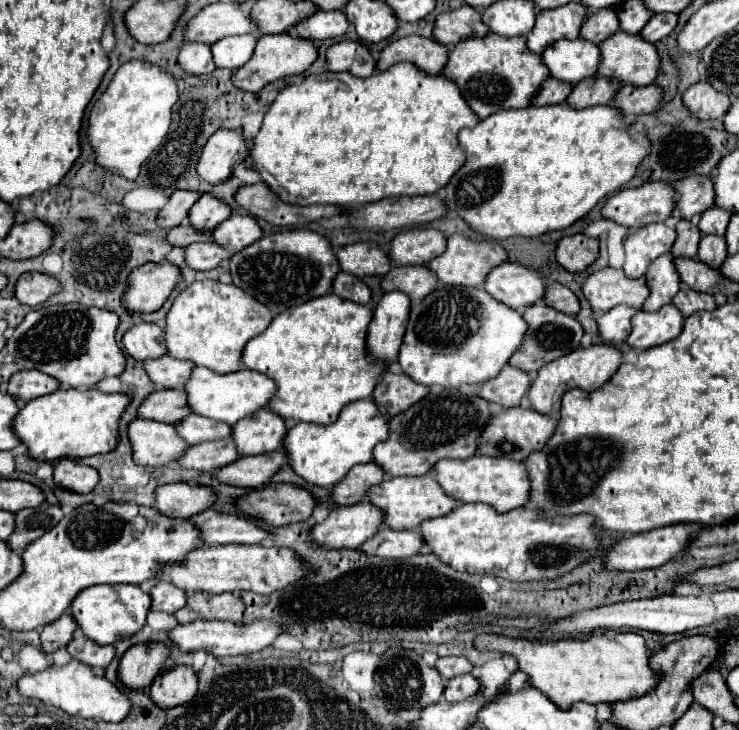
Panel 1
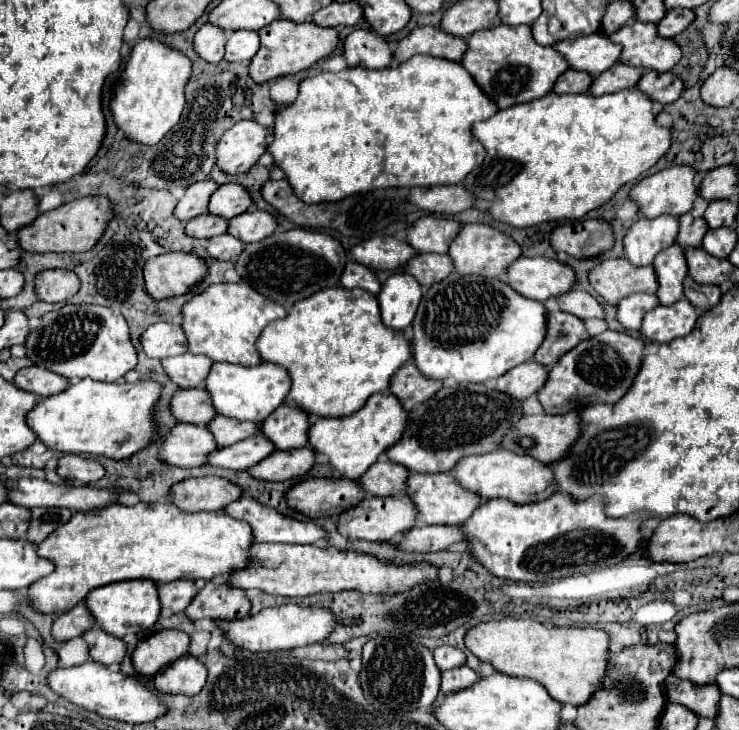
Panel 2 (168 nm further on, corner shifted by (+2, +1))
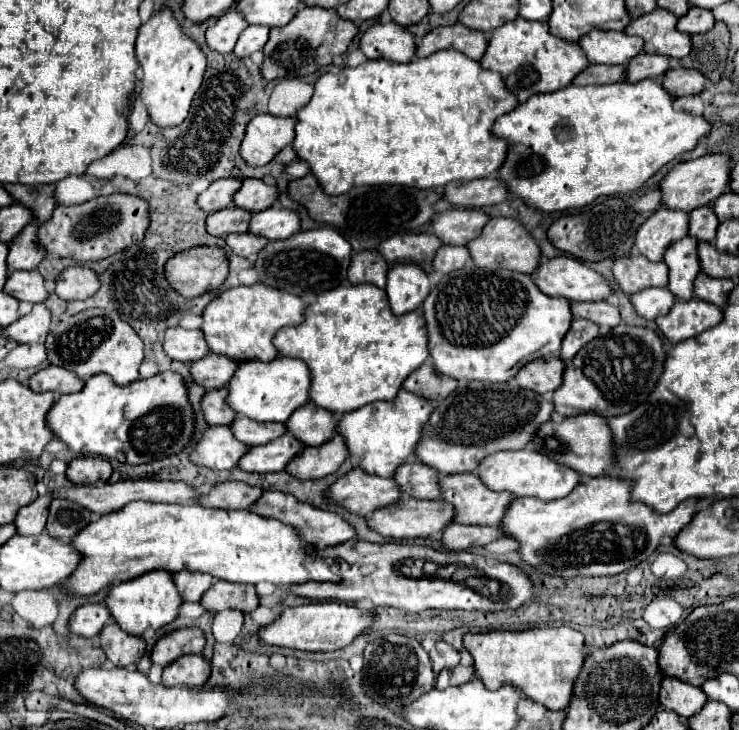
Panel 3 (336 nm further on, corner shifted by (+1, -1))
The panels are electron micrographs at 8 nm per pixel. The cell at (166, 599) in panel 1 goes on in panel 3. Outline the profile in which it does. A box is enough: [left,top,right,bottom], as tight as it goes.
[174,572,214,602]

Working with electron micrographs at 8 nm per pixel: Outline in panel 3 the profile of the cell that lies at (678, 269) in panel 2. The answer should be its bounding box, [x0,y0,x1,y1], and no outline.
[664,236,700,300]

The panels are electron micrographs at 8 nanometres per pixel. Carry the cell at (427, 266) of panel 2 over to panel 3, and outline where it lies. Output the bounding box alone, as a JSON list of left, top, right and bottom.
[432,246,470,274]

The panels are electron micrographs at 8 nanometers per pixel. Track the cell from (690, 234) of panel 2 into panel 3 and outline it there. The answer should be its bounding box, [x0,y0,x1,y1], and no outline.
[688,206,718,242]

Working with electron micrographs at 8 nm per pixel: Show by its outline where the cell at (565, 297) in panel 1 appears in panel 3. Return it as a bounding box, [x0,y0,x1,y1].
[570,300,620,326]

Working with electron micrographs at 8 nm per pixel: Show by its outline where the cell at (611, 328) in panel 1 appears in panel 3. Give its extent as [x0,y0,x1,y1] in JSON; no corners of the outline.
[630,288,676,320]

